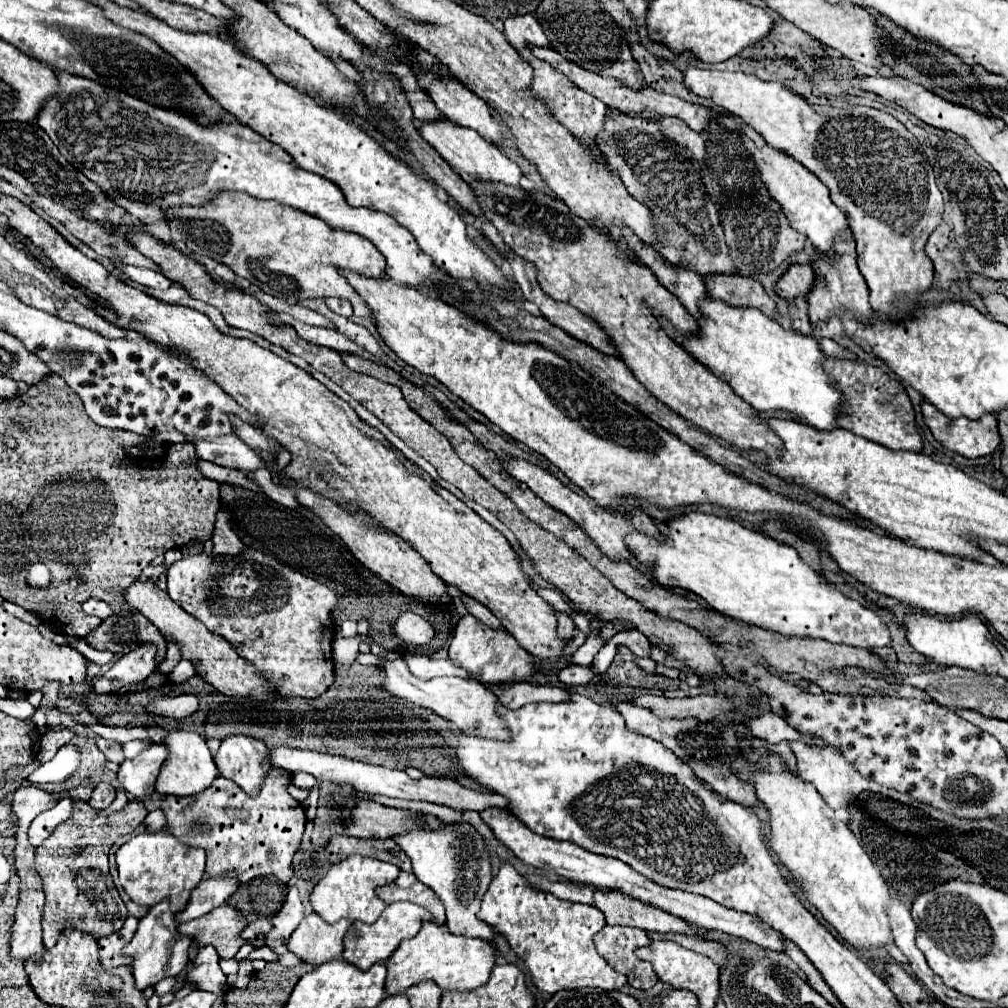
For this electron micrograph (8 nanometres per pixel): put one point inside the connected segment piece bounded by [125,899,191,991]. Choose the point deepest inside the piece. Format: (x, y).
(157, 951)

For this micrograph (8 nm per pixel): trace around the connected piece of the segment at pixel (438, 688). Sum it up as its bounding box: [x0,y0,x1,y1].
[383,659,511,741]

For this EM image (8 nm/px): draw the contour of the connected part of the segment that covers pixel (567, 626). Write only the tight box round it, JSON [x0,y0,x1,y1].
[553,609,575,641]

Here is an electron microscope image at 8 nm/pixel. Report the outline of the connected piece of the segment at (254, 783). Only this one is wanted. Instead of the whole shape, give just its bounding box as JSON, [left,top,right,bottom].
[215,735,271,797]

